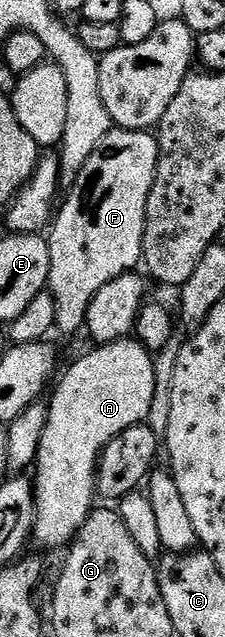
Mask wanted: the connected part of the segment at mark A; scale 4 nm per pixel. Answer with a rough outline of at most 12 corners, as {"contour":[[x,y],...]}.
{"contour":[[92,347],[55,382],[34,541],[67,546],[110,439],[147,422],[156,362]]}

